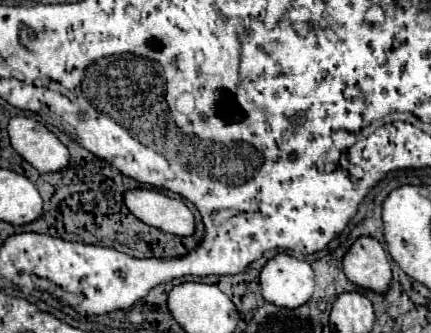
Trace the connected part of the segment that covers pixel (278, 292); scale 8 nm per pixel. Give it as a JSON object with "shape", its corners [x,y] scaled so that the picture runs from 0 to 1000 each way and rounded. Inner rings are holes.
{"shape":[[[640,763],[613,793],[603,859],[617,907],[691,925],[724,895],[729,811],[710,781],[691,781],[673,763]]]}

